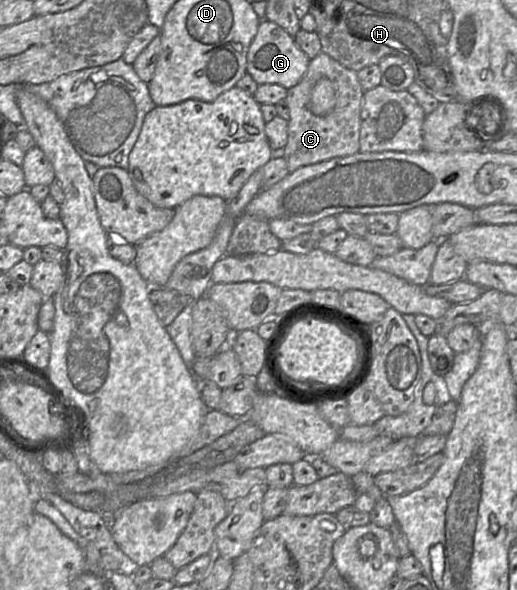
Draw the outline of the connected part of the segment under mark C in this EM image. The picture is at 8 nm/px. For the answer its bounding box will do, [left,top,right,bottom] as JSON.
[283,51,364,172]

